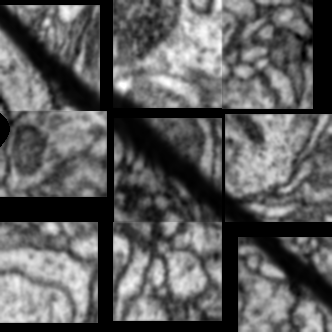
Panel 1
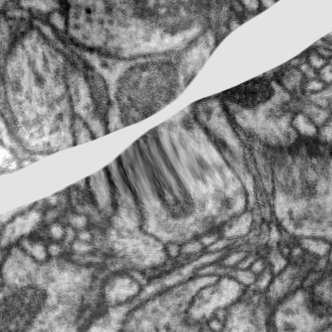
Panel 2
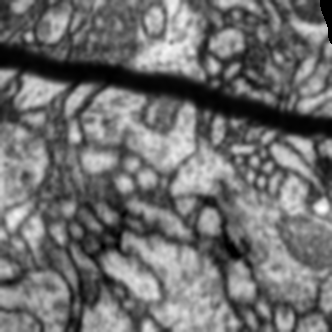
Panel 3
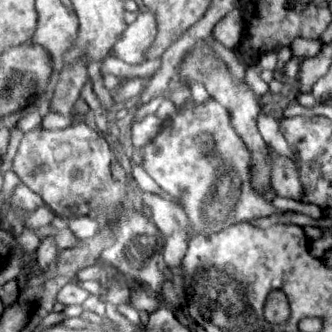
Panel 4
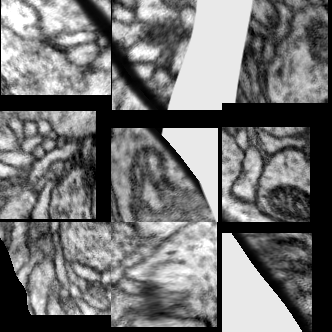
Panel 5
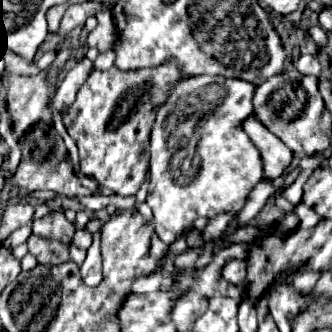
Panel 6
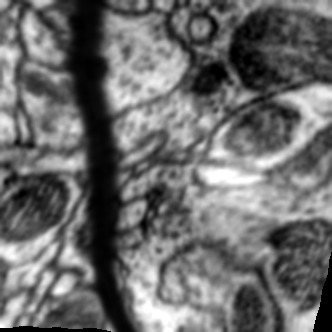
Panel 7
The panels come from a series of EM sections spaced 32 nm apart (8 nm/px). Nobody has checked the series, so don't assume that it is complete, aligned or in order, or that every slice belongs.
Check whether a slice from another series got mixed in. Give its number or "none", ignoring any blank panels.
7

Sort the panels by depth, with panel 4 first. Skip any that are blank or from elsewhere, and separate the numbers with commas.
4, 2, 3, 5, 1, 6

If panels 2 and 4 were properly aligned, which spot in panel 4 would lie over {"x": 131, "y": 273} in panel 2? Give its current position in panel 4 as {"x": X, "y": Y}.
{"x": 223, "y": 49}

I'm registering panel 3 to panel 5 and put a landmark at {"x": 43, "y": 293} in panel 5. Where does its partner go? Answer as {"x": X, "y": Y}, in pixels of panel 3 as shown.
{"x": 317, "y": 71}

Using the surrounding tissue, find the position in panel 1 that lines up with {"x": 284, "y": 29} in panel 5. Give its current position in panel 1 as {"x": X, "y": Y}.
{"x": 64, "y": 171}

